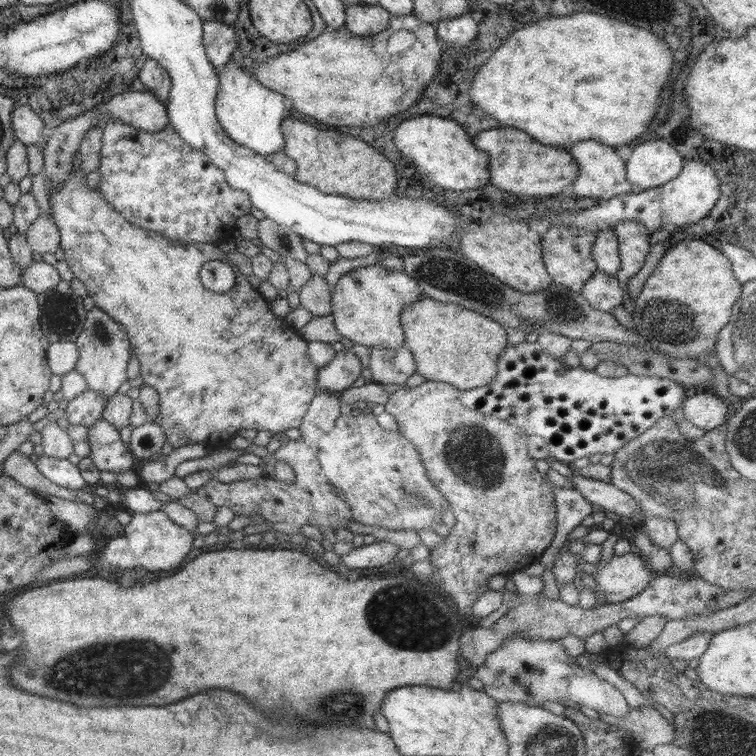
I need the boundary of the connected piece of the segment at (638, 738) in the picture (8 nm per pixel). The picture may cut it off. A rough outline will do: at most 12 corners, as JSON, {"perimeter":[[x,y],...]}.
{"perimeter":[[652,705],[631,708],[615,719],[639,750],[675,744],[679,733]]}

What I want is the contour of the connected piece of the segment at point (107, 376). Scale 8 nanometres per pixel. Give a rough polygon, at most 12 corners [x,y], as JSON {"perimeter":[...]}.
{"perimeter":[[98,306],[87,311],[76,372],[112,396],[127,380],[131,344]]}

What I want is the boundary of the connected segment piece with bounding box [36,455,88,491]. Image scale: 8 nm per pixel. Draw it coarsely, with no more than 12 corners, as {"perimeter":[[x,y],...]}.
{"perimeter":[[42,455],[38,470],[54,484],[87,489],[78,466]]}

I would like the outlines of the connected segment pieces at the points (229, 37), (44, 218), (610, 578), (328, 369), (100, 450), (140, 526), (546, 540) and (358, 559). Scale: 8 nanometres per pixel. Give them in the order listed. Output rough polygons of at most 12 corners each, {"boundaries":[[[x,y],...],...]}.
{"boundaries":[[[204,21],[202,43],[214,67],[239,46],[236,29]],[[42,212],[26,232],[33,252],[54,254],[61,235]],[[615,554],[594,574],[604,603],[646,589],[655,574],[646,560]],[[353,349],[319,370],[318,390],[340,394],[363,366]],[[103,418],[90,427],[90,454],[100,470],[132,470],[135,456]],[[162,510],[133,513],[100,551],[112,566],[174,570],[194,534]],[[445,382],[385,411],[456,523],[426,581],[472,624],[540,562],[554,491],[528,435]],[[389,541],[354,547],[339,566],[369,569],[398,560]]]}

